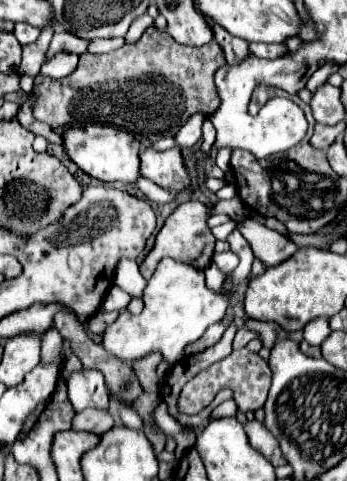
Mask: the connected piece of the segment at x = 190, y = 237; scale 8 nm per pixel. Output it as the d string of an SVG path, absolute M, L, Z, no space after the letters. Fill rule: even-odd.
M185 202L185 204L177 206L177 210L165 220L163 228L159 230L159 234L155 238L155 246L149 250L145 260L139 264L141 276L145 280L149 280L163 256L191 264L193 268L199 268L199 270L207 268L213 258L213 250L215 250L215 236L211 234L211 228L207 226L207 218L211 216L211 210L213 208L203 202Z

